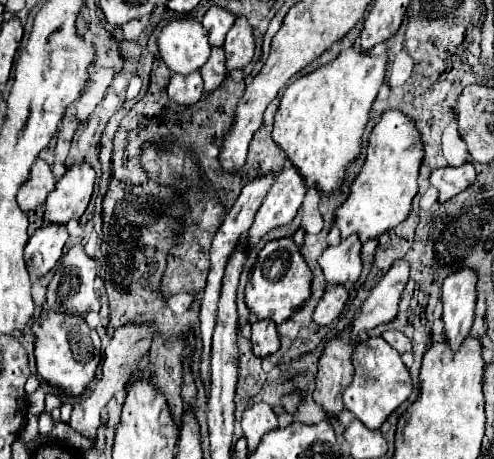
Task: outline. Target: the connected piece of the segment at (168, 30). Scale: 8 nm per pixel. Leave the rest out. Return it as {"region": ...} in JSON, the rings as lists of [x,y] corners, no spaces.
{"region":[[[176,19],[162,29],[158,49],[170,71],[188,75],[200,69],[210,55],[208,33],[200,21]]]}

